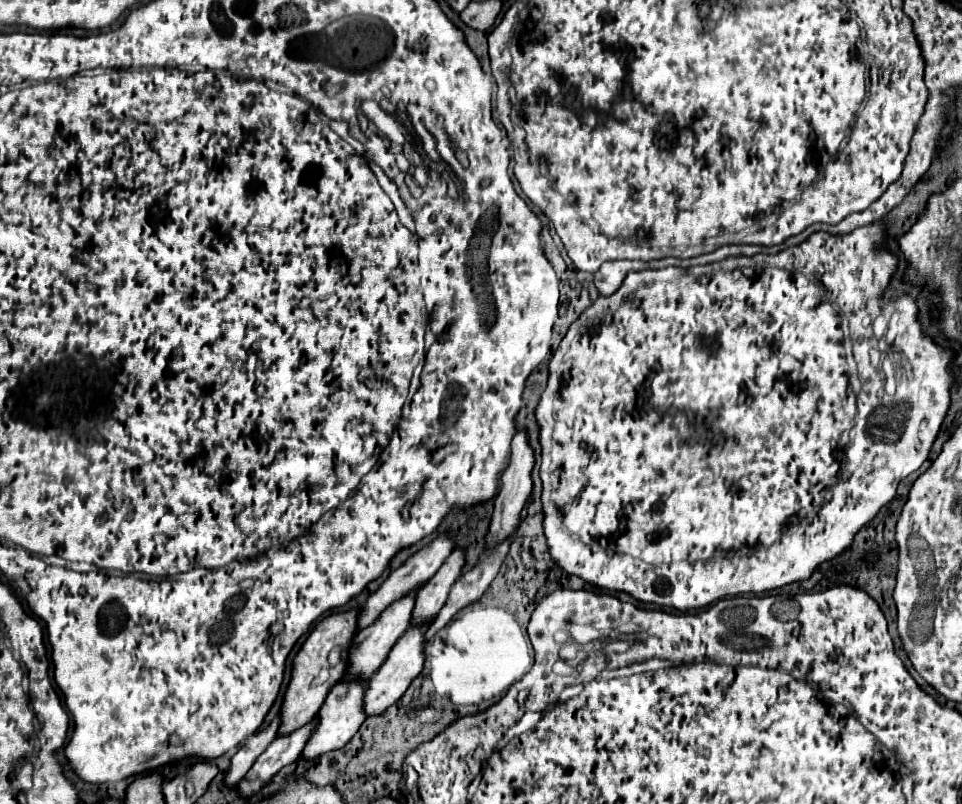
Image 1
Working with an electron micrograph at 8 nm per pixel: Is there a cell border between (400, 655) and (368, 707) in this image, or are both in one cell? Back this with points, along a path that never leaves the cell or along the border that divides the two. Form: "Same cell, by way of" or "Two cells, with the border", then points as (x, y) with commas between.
Same cell, by way of (370, 701)

